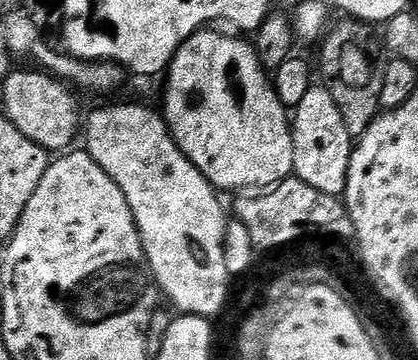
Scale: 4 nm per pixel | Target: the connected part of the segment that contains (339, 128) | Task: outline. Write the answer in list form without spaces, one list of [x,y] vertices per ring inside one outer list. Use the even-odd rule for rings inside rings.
[[[310,86],[304,101],[300,101],[300,105],[293,108],[292,130],[296,178],[312,185],[312,189],[320,189],[320,193],[345,196],[352,136],[344,125],[344,117],[340,117],[340,109],[336,101],[332,101],[325,86]]]

